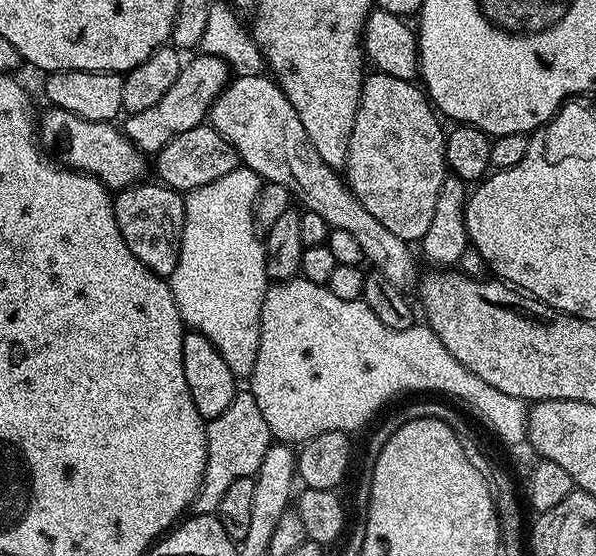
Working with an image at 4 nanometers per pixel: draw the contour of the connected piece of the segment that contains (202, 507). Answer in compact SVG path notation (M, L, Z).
M249 390L236 391L234 402L221 414L206 423L207 462L202 478L200 494L192 503L192 511L197 514L215 514L222 496L234 481L254 477L265 458L265 453L273 444L271 429L257 407L256 398Z

